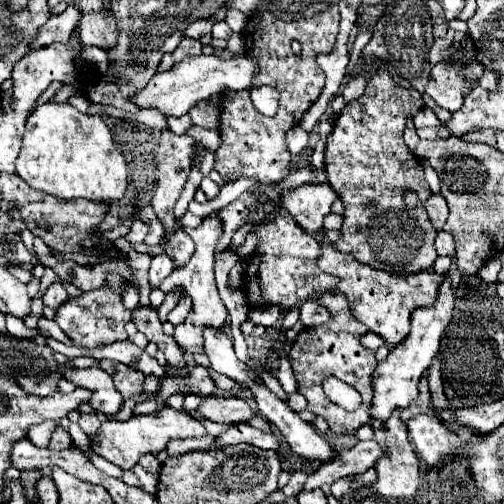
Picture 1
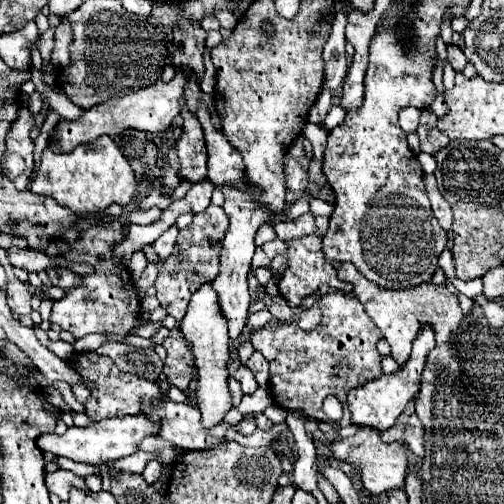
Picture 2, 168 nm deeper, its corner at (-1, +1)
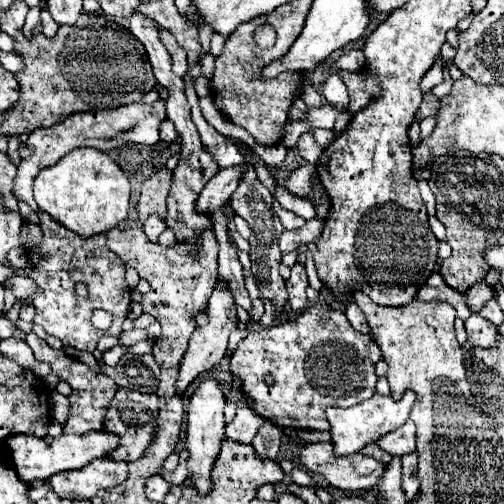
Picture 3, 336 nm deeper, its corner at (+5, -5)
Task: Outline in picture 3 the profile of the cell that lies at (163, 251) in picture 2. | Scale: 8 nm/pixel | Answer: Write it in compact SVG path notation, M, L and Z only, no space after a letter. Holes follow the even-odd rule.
M150 216L146 222L144 222L144 232L146 232L146 236L148 236L148 240L152 242L152 244L156 244L158 242L158 238L160 238L160 234L166 230L166 224L158 218L158 216Z

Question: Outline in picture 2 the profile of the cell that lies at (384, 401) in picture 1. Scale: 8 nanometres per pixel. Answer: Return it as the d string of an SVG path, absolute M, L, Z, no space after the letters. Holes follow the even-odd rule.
M426 326L426 328L422 328L418 338L414 340L410 360L396 374L392 374L392 376L384 374L384 376L380 376L376 380L364 384L362 388L350 390L348 392L348 406L350 406L350 414L352 414L352 424L374 428L378 432L384 432L390 426L394 426L396 418L404 412L404 406L418 394L418 390L420 390L420 374L424 370L426 356L434 346L436 346L434 332L430 330L430 326Z

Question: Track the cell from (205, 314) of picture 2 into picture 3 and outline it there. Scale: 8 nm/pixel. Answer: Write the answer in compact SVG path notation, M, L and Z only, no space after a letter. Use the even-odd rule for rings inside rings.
M206 376L202 384L196 388L196 392L188 398L188 440L186 446L190 450L190 460L188 460L188 478L192 484L198 488L200 494L206 494L210 490L210 470L212 464L220 452L220 444L224 440L224 404L226 396L222 390L222 384L214 376Z

